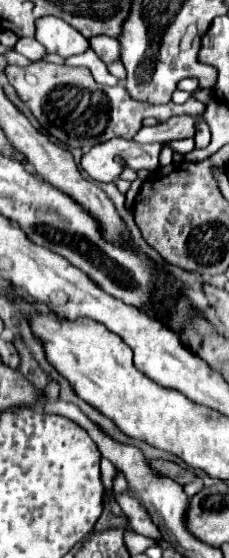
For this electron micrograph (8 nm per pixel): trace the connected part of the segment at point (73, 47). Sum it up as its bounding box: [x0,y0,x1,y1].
[34,16,88,58]

